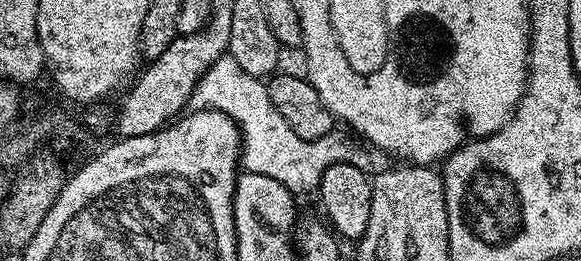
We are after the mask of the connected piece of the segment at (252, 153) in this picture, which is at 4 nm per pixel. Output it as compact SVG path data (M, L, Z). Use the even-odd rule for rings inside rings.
M230 56L217 59L203 73L197 88L191 94L190 105L195 110L219 110L231 117L241 131L242 169L248 174L273 176L273 180L285 184L285 188L292 192L314 191L325 172L333 168L333 164L353 164L353 168L361 168L368 176L374 175L384 165L382 162L385 158L380 151L368 149L358 137L350 133L332 132L317 140L303 140L297 136L297 132L289 128L289 120L285 120L285 116L273 108L267 82L262 77L245 74Z

